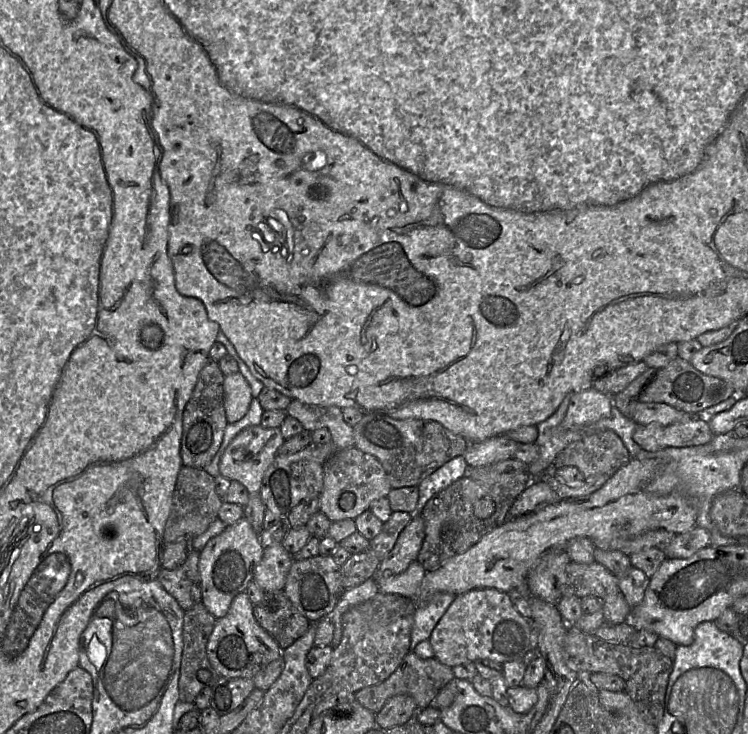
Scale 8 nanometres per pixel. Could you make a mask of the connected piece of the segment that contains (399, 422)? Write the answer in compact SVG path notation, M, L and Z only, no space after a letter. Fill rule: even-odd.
M384 413L364 414L352 427L354 446L373 455L382 464L392 488L418 486L446 462L464 455L469 443L437 421L395 419Z

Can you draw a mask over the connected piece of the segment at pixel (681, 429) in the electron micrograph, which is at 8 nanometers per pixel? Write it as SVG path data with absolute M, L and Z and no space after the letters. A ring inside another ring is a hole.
M697 417L671 425L655 422L637 425L633 434L634 442L647 452L656 452L666 447L684 448L705 445L714 439L715 436L708 423Z

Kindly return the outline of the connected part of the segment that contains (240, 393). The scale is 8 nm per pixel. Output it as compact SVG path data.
M240 371L224 377L224 407L229 423L240 420L248 411L253 398L251 387Z

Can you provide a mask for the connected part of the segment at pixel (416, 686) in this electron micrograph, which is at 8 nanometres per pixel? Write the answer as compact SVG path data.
M409 652L390 677L380 684L357 691L353 697L363 707L375 714L382 709L388 699L397 695L411 696L420 710L430 706L440 689L453 679L454 674L451 667L442 664L436 658L422 659L414 652Z

